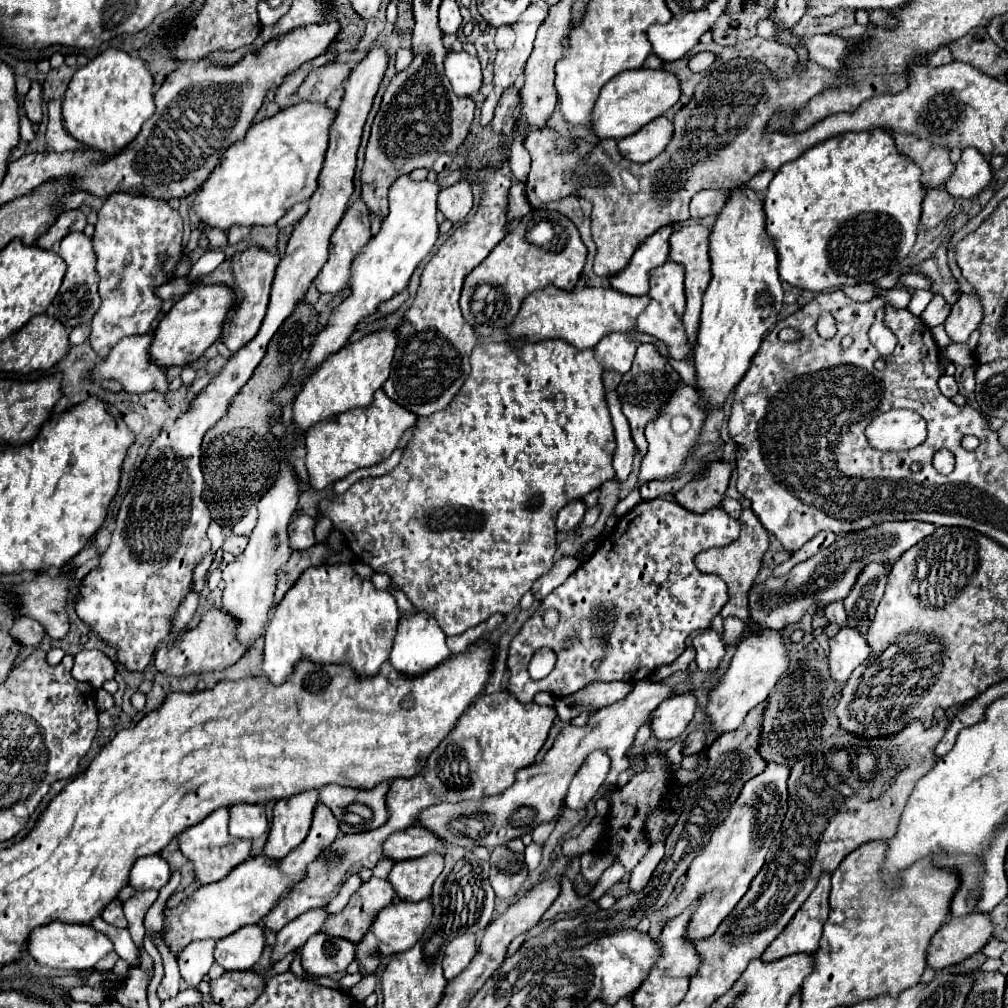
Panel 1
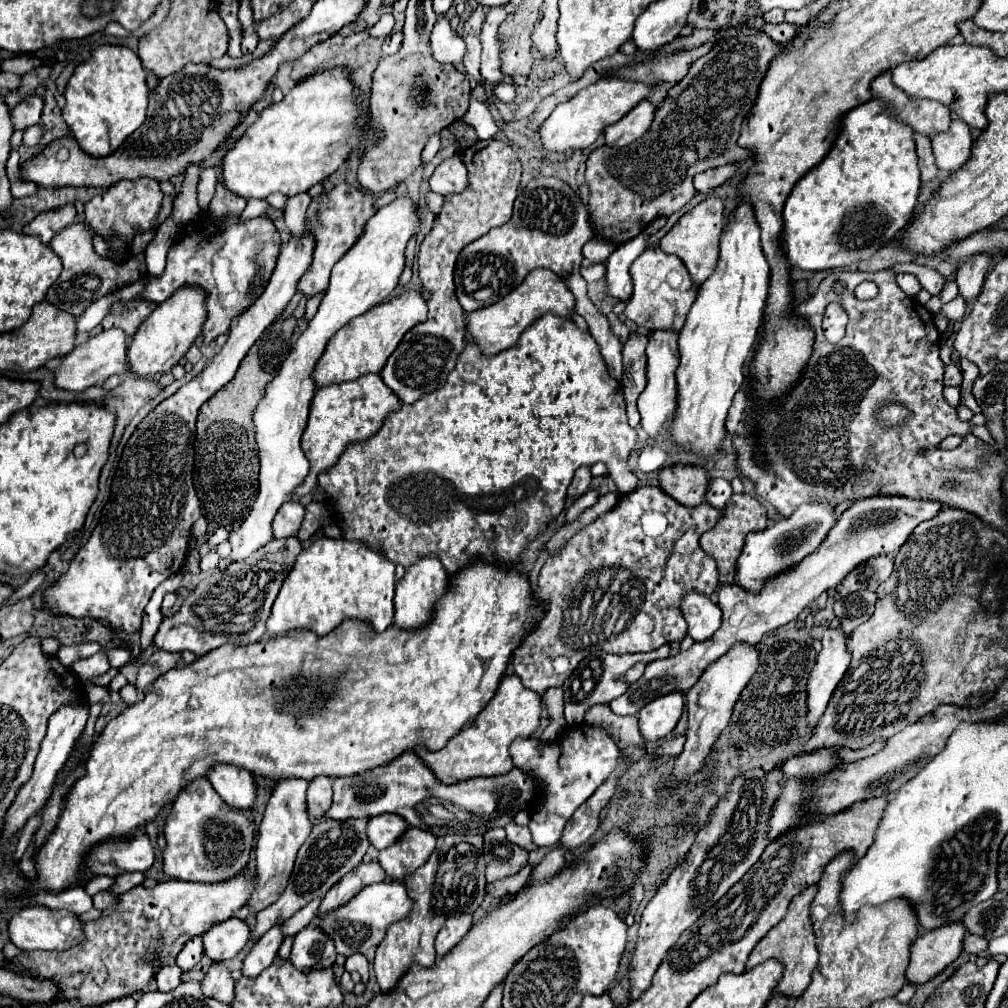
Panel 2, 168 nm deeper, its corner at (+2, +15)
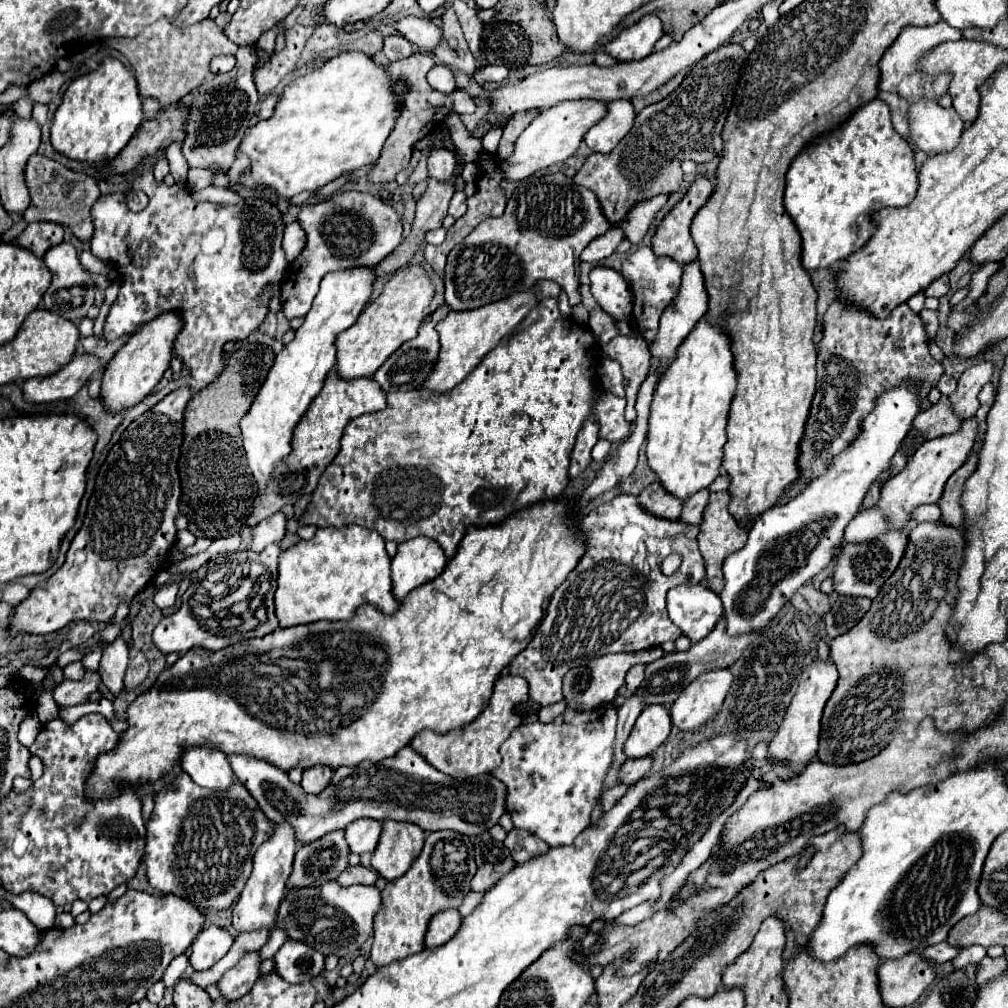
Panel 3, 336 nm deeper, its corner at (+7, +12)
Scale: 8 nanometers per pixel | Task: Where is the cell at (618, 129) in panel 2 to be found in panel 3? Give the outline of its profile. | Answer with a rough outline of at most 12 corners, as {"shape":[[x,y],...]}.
{"shape":[[611,101],[609,113],[585,135],[589,149],[611,153],[637,117],[631,101]]}

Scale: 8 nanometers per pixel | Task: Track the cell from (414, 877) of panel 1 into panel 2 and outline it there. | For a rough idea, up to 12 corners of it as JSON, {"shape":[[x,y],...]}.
{"shape":[[408,826],[380,850],[380,866],[404,882],[428,860],[436,836]]}

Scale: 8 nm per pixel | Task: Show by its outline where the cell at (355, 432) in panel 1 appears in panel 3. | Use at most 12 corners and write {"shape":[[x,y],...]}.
{"shape":[[329,371],[249,523],[313,493],[349,421],[381,411],[371,377]]}

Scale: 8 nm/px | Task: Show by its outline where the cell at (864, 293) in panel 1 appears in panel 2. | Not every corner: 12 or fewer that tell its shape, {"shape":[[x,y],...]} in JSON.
{"shape":[[916,262],[894,264],[892,272],[910,272],[922,288],[938,296],[946,284],[934,268]]}

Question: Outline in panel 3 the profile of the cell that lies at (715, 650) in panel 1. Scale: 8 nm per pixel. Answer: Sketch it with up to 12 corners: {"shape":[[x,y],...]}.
{"shape":[[699,585],[667,593],[671,621],[693,643],[723,615],[717,593]]}

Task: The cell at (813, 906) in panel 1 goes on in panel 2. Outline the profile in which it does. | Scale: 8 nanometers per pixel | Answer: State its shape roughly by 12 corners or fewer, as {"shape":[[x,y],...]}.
{"shape":[[816,886],[756,944],[752,970],[776,958],[784,966],[774,992],[802,996],[818,952],[808,914]]}

